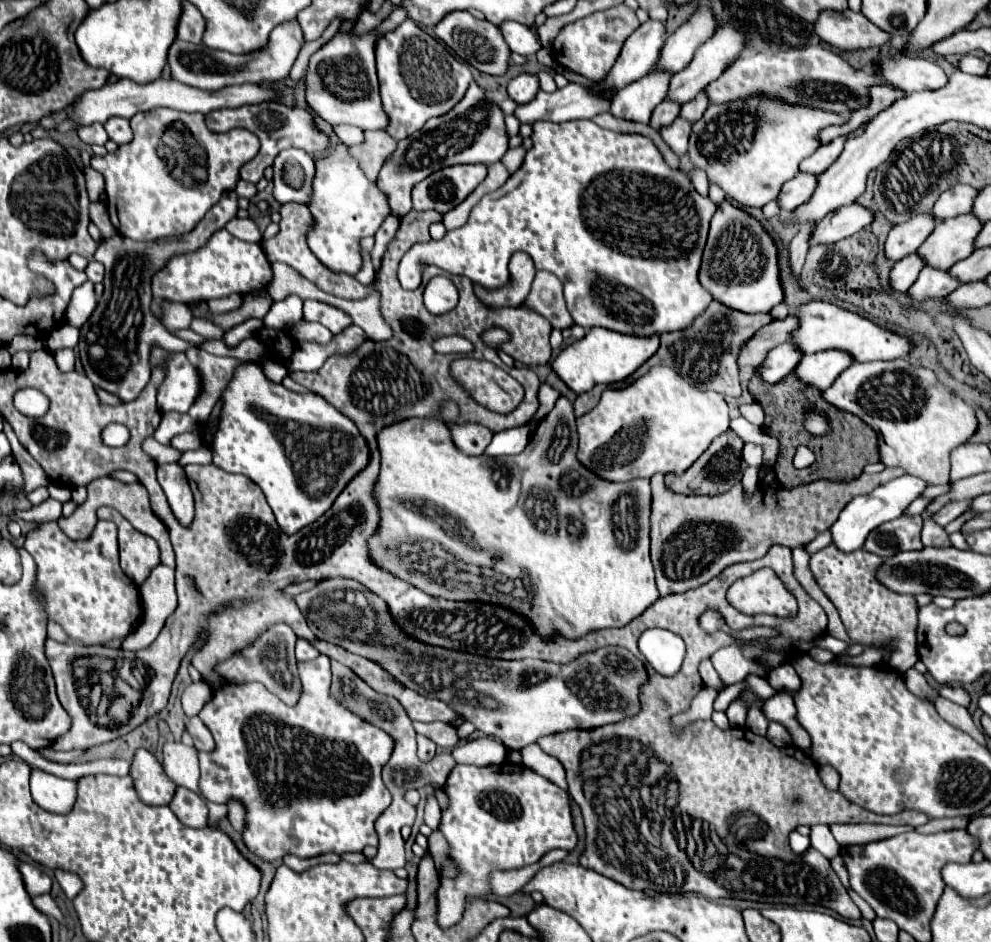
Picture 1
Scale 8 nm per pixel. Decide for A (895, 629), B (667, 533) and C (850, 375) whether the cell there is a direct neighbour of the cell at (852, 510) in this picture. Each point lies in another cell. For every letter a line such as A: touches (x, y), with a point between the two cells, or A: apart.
A: touches (843, 550)
B: touches (864, 494)
C: touches (917, 477)

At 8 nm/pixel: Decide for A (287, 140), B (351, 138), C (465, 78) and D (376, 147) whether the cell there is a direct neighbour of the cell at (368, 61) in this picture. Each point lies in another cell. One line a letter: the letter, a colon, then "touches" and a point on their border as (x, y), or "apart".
A: touches (311, 112)
B: touches (349, 124)
C: touches (379, 84)
D: touches (374, 130)

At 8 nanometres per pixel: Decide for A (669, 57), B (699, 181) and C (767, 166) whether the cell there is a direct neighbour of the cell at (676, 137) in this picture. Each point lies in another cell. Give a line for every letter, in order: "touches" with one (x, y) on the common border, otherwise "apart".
A: apart
B: apart
C: touches (688, 139)

